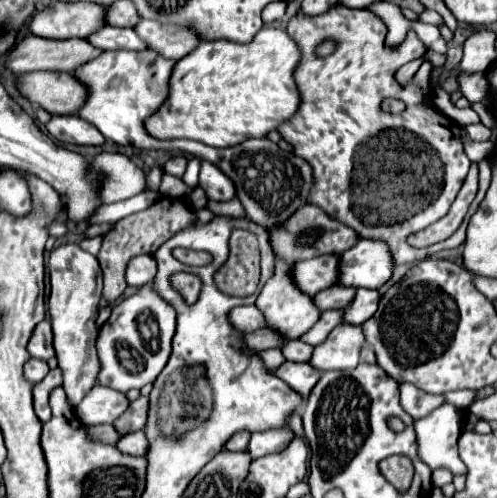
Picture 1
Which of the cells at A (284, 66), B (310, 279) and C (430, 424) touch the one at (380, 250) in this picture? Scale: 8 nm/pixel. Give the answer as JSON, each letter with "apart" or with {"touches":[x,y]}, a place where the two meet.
{"A":"apart","B":{"touches":[338,269]},"C":"apart"}

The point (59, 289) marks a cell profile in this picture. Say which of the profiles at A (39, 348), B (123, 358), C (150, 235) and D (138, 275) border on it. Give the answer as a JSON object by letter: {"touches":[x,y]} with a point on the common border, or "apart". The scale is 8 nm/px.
{"A":{"touches":[52,335]},"B":{"touches":[97,355]},"C":{"touches":[102,284]},"D":"apart"}

